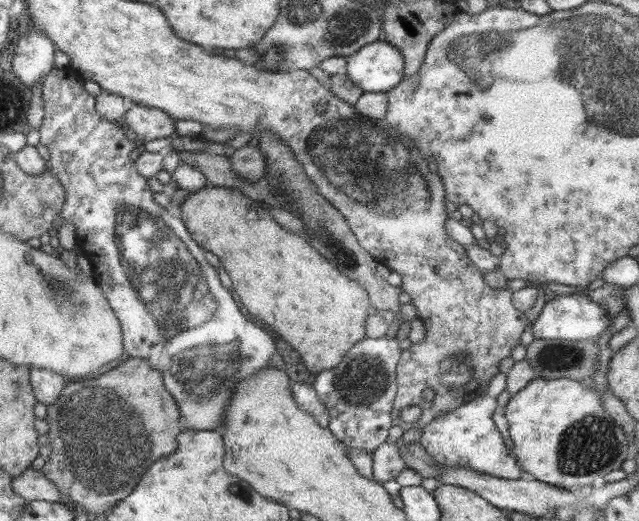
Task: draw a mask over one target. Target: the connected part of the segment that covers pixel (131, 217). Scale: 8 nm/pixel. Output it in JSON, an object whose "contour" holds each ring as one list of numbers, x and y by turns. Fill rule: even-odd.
{"contour":[[72,67,52,68,41,81,41,100,43,103,43,119,37,129,40,133,39,143,44,145,49,152,47,161,50,171,58,178,60,186,64,188,64,203,62,203,60,216,64,221,72,223,75,227,76,248,80,249,81,255,86,257,91,264,91,275,98,283,100,292,108,300,108,305,112,308,122,334,122,349,129,357,140,357,148,361,148,365,158,369,163,375,163,385,172,395,178,407,179,421,183,424,183,429,198,429,212,431,220,427,220,421,224,417,224,407,228,403,228,397,232,397,232,387,240,383,242,379,250,377,252,373,260,371,264,365,268,365,272,353,274,353,274,341,272,337,256,327,254,323,246,321,244,315,240,313,238,307,234,305,234,299,228,289,224,289,218,279,218,273,204,260,204,250,190,237,184,222,181,218,168,213,164,206,160,206,152,200,152,191,146,184,146,178,142,177,134,167,133,161,128,157,128,153,138,146,134,139,125,130,123,125,117,122,105,121,96,113,94,104,95,97,88,94,83,88,84,80]]}

